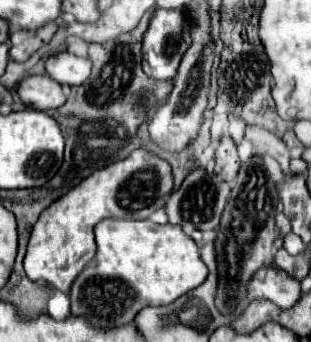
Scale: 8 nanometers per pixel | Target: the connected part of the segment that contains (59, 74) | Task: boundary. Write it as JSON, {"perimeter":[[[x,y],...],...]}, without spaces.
{"perimeter":[[[72,53],[50,55],[44,63],[46,75],[60,85],[82,85],[90,77],[90,61],[86,57],[76,57]]]}

